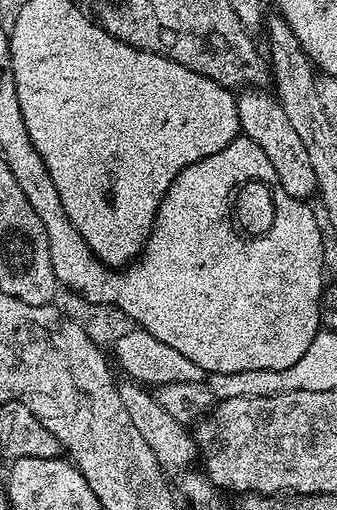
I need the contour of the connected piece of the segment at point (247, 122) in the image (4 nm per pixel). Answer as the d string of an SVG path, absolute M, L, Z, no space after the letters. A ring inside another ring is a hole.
M255 87L241 90L236 100L239 130L245 137L252 139L252 143L256 143L260 151L264 151L264 155L268 155L268 160L271 161L272 168L276 170L276 176L280 179L280 187L284 187L284 191L288 191L288 195L293 197L313 198L318 192L316 171L312 171L312 162L308 159L304 142L300 135L296 135L288 115L284 115L284 107L279 103L277 96L265 88Z

